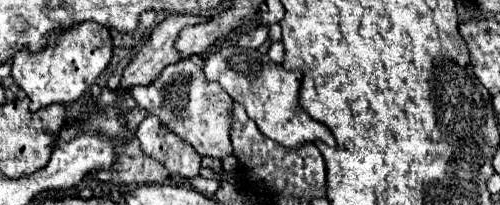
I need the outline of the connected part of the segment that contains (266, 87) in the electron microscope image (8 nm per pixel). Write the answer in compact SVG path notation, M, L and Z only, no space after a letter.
M225 46L205 58L203 68L207 80L217 76L217 82L223 90L239 104L243 104L247 116L257 124L257 128L271 140L283 144L285 148L295 148L305 142L323 140L327 146L333 146L333 134L323 124L317 124L307 112L303 112L299 104L299 88L301 88L301 72L285 70L281 64L269 60L267 54L261 54L255 48L241 46Z

